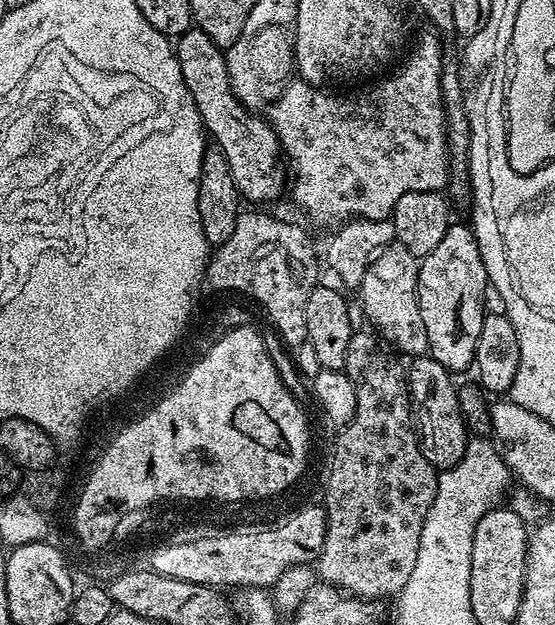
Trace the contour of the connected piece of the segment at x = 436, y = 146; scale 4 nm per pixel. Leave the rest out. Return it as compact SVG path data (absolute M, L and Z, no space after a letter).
M435 32L424 33L416 41L416 46L412 49L412 54L408 57L408 62L401 67L397 73L389 75L385 81L377 83L373 89L368 89L365 93L356 93L353 97L343 97L340 93L327 93L327 88L317 87L303 79L293 79L288 82L279 97L267 106L266 117L270 122L276 138L280 140L280 148L286 158L287 168L296 178L291 178L290 193L296 200L296 205L313 221L316 225L332 225L344 223L351 218L364 218L366 220L386 220L391 218L394 203L402 199L410 191L437 191L447 190L448 187L448 151L447 135L444 127L444 111L442 99L442 87L440 86L440 72L442 71L442 41Z

